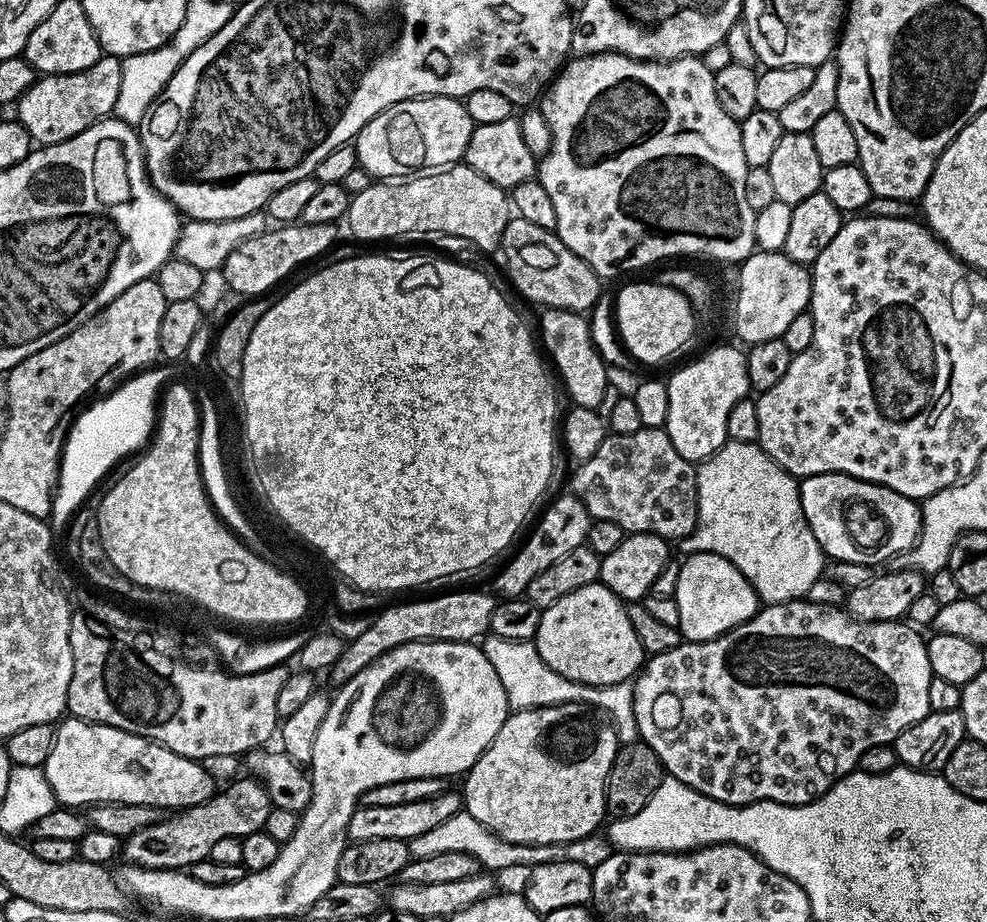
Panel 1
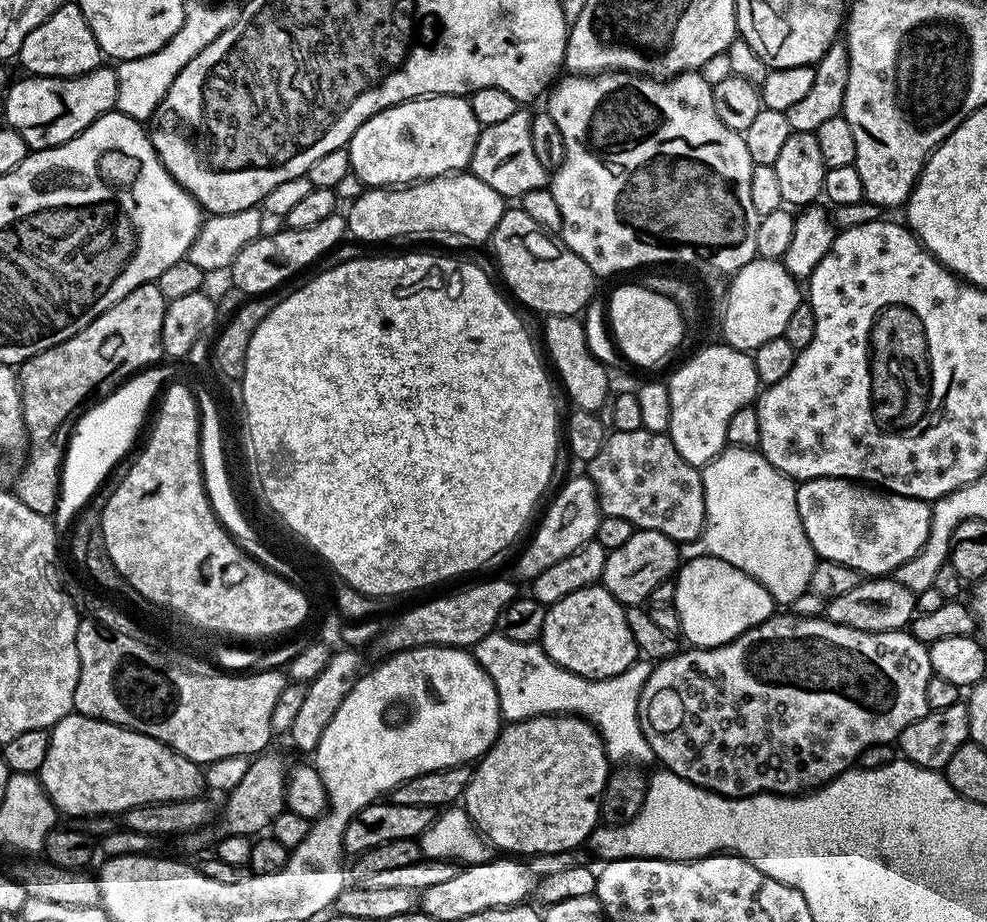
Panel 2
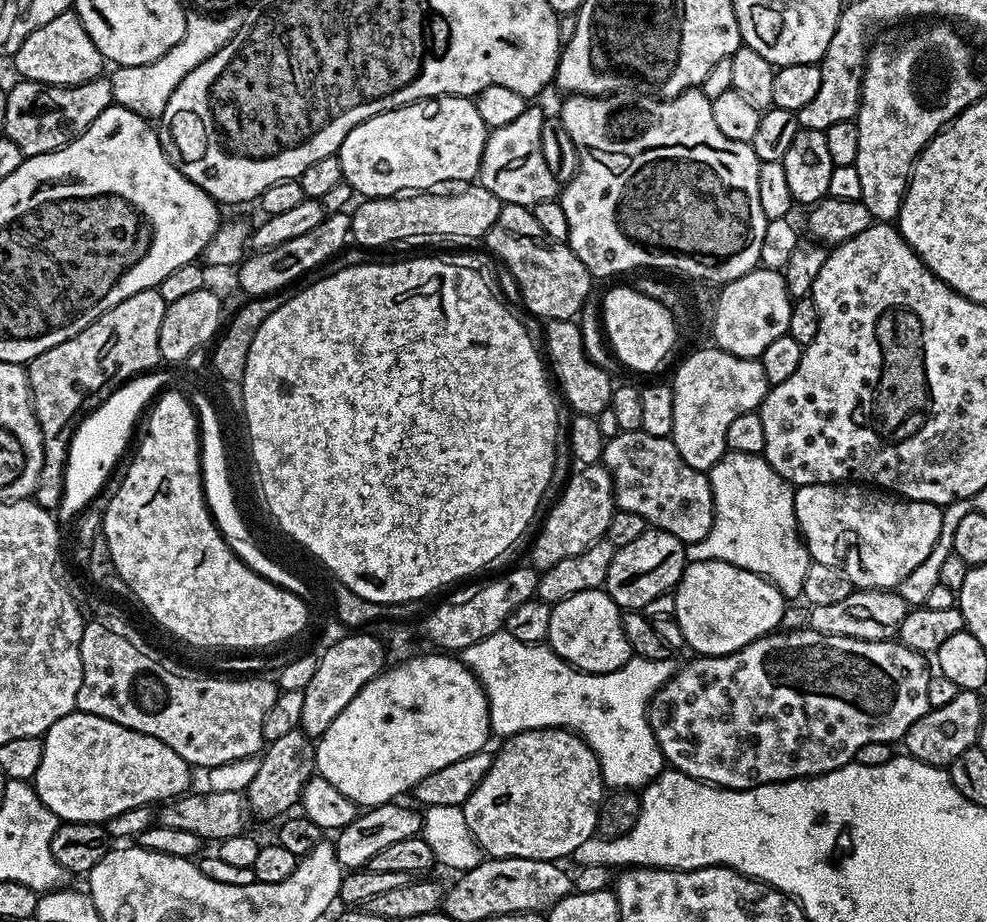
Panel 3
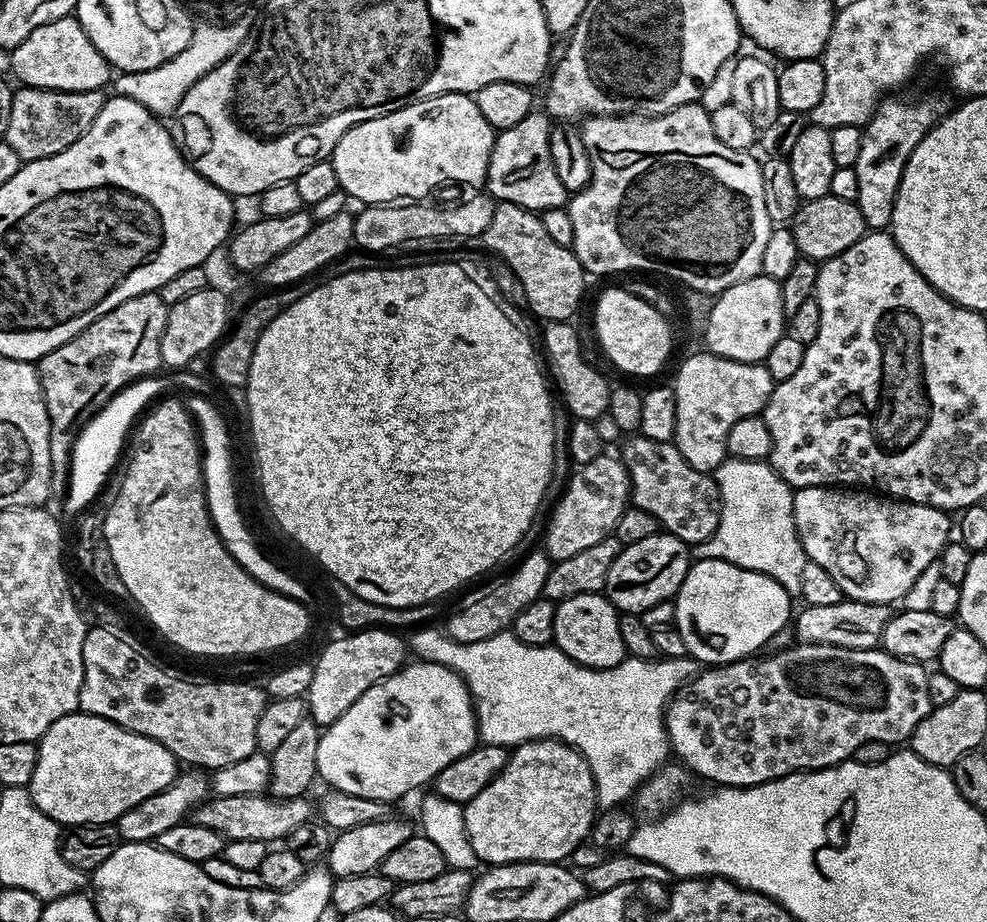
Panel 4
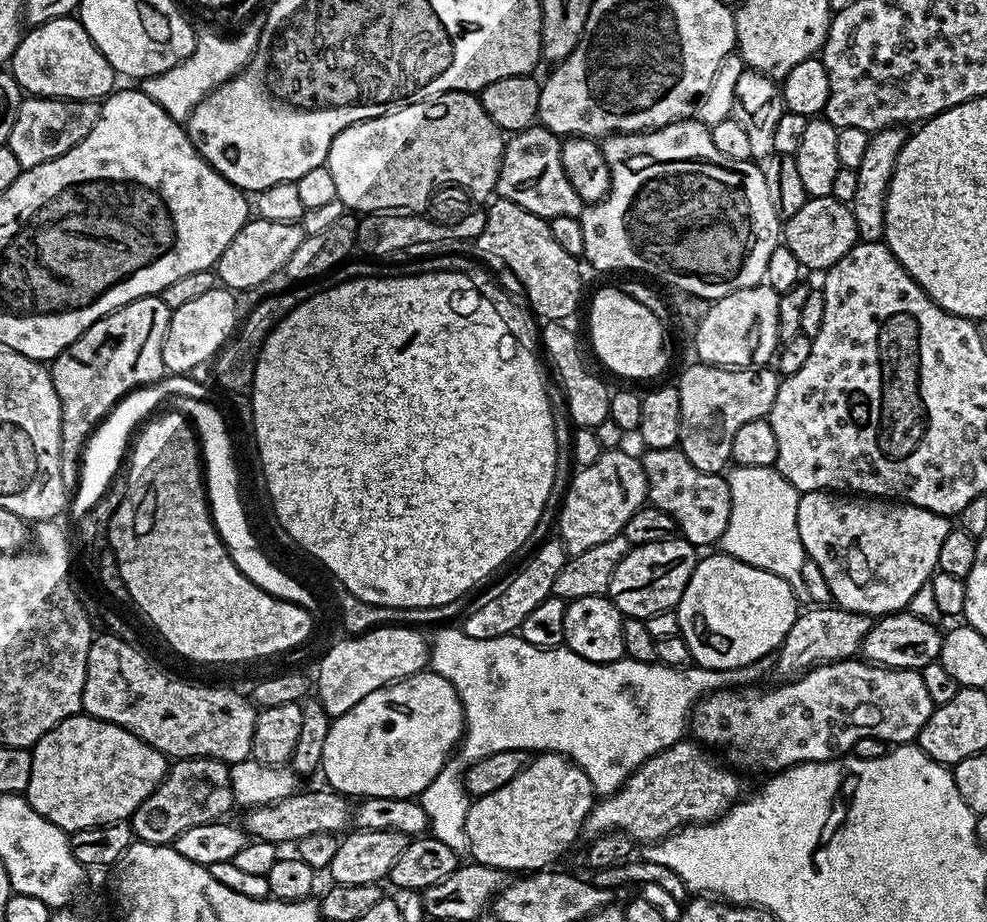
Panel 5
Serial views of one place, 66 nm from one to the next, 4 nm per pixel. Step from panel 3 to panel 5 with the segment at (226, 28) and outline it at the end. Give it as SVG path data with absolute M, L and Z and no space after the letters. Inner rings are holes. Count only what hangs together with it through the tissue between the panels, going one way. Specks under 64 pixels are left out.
M256 25L247 30L239 30L235 34L224 34L228 36L215 36L212 32L206 33L205 36L204 33L197 35L190 58L178 62L178 66L166 70L160 76L149 76L143 81L142 90L150 98L154 98L154 102L158 102L158 106L162 106L162 110L166 110L170 118L187 121L198 104L219 84L231 80L247 67L248 61L256 54L260 29L261 25Z

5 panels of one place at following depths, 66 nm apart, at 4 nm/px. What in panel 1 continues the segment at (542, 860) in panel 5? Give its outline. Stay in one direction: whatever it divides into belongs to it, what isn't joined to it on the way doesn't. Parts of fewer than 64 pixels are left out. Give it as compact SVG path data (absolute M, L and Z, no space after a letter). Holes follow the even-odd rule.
M551 704L545 708L522 708L513 711L498 730L498 734L490 742L488 749L481 754L474 762L474 766L469 768L463 777L464 788L462 787L462 804L466 811L482 826L486 826L495 836L500 836L506 842L511 844L565 844L574 842L583 836L593 835L600 823L603 825L606 820L606 805L604 802L604 793L608 787L608 775L610 766L616 757L618 747L618 737L614 724L605 713L591 704Z

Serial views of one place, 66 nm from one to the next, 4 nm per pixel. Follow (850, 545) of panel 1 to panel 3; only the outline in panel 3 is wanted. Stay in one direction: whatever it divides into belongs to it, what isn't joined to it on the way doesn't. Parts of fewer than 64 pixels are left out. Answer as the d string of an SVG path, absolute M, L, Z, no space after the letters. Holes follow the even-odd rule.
M856 482L801 484L793 491L792 497L796 511L796 527L800 529L809 557L813 561L836 568L860 590L899 589L902 578L906 578L906 574L912 573L916 567L922 566L922 562L926 562L930 550L934 550L942 534L944 514L941 505L921 500L905 500L895 494L881 494Z

